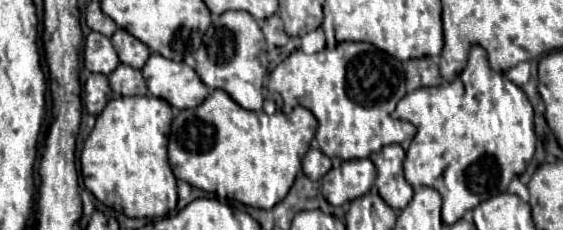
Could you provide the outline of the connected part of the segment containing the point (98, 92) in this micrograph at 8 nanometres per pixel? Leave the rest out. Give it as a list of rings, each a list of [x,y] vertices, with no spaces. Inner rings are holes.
[[[89,74],[85,88],[83,88],[83,102],[89,114],[97,116],[101,114],[101,110],[107,106],[107,102],[111,100],[111,86],[107,82],[107,76],[103,74]]]

